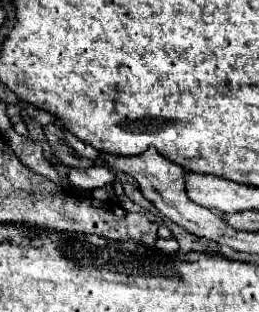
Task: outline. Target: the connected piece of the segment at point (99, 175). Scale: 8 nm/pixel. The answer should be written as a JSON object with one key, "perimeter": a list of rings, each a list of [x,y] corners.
{"perimeter":[[[94,165],[88,169],[80,169],[80,167],[70,167],[66,181],[70,185],[74,185],[76,189],[82,191],[92,191],[96,187],[102,187],[106,183],[116,181],[116,173],[112,169],[108,169],[106,165]]]}

